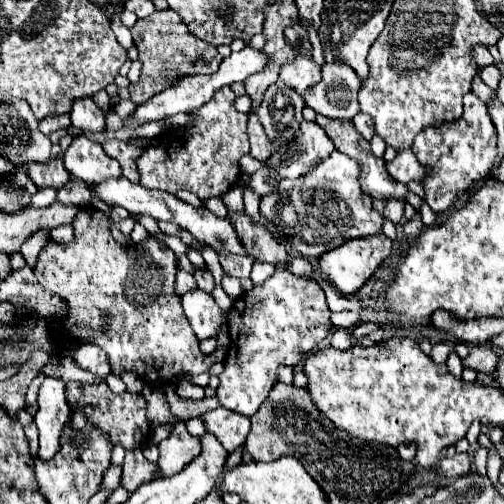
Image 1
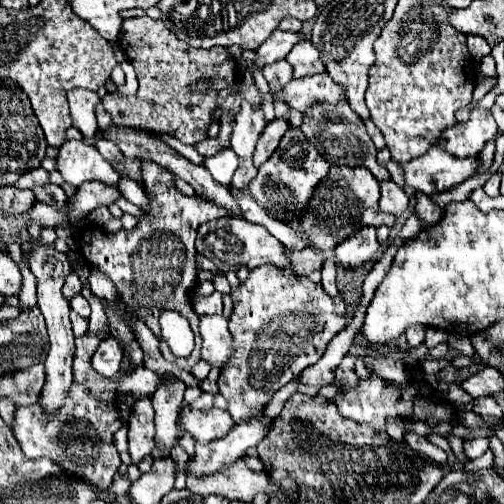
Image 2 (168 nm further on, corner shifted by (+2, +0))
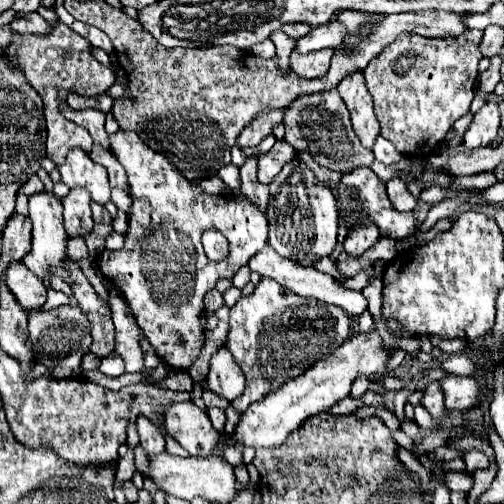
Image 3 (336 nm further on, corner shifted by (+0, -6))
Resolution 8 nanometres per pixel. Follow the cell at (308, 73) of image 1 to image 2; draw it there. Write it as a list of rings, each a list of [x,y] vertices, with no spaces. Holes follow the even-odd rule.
[[[310,40],[300,42],[300,46],[296,46],[296,50],[290,50],[290,54],[288,54],[286,60],[294,68],[294,78],[304,78],[304,76],[326,72],[324,62],[320,60],[320,54],[312,46]]]

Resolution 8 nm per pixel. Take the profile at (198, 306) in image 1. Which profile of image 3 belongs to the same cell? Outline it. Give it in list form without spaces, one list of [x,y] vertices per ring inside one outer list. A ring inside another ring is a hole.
[[[222,346],[210,360],[210,372],[206,378],[206,384],[212,392],[232,402],[236,396],[244,390],[244,376],[234,358],[230,356],[230,350]]]

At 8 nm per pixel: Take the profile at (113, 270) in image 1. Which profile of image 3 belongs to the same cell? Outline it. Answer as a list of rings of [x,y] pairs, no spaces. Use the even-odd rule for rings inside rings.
[[[118,130],[110,136],[110,150],[116,154],[116,158],[122,162],[128,174],[130,182],[130,198],[132,198],[132,210],[130,216],[130,228],[126,234],[126,242],[120,250],[104,250],[98,256],[98,268],[100,272],[110,278],[116,288],[122,290],[124,300],[128,302],[136,322],[148,336],[150,344],[154,346],[156,354],[166,362],[170,368],[176,370],[188,370],[196,356],[200,354],[204,346],[204,334],[200,324],[202,314],[202,298],[212,290],[218,282],[218,278],[232,278],[240,266],[244,266],[250,256],[262,250],[262,246],[268,240],[268,220],[260,212],[258,206],[250,204],[244,196],[210,196],[204,194],[196,184],[192,186],[190,180],[186,180],[168,160],[166,156],[154,152],[146,142],[142,142],[136,132]],[[206,230],[220,230],[230,240],[230,256],[222,262],[212,262],[204,256],[202,250],[202,232]],[[180,336],[186,336],[186,346],[180,342]]]

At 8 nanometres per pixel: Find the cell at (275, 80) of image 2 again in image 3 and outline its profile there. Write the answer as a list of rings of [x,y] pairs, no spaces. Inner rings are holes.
[[[282,30],[274,32],[272,34],[272,42],[276,44],[276,60],[278,60],[278,72],[282,72],[284,76],[290,74],[290,64],[288,64],[288,58],[290,58],[290,52],[294,48],[294,40],[288,38]]]

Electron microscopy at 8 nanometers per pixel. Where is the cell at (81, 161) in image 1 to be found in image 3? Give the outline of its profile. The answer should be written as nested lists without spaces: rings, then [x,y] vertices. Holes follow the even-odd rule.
[[[74,148],[68,152],[66,162],[58,166],[62,182],[68,188],[86,188],[94,202],[106,204],[110,200],[110,182],[104,166],[92,162],[88,152]]]

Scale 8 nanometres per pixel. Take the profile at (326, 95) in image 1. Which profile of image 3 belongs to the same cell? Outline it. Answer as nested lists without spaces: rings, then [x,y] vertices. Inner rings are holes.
[[[274,108],[274,112],[262,112],[262,116],[258,116],[258,120],[252,120],[238,136],[238,144],[242,148],[252,148],[256,144],[262,142],[262,138],[266,138],[274,126],[282,124],[282,112],[286,108]]]

